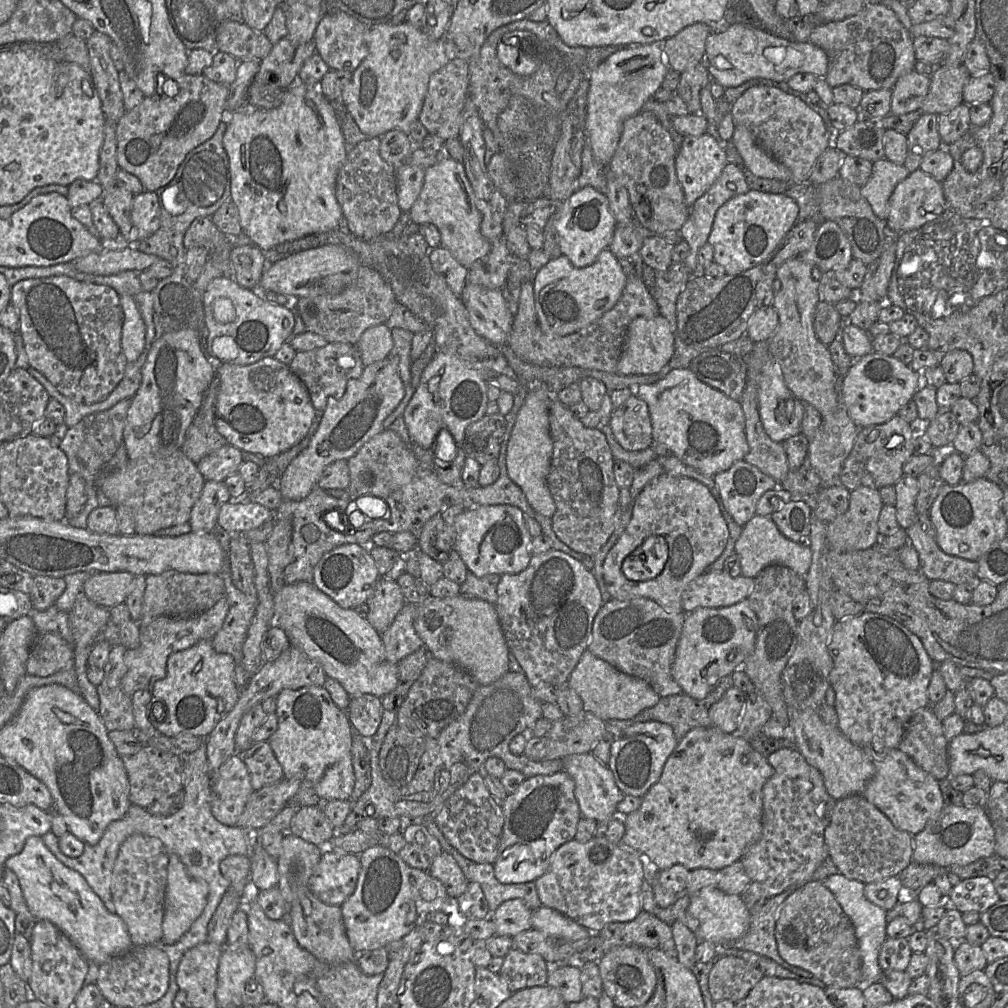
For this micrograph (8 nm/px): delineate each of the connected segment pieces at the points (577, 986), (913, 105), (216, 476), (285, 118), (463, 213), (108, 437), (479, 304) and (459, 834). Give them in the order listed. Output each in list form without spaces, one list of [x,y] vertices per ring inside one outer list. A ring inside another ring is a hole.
[[[578,964],[551,966],[546,984],[556,988],[567,1004],[579,1002],[583,999]]]
[[[914,70],[898,78],[892,87],[891,113],[903,115],[920,110],[930,87],[930,77]]]
[[[227,443],[203,457],[196,466],[206,481],[224,481],[238,471],[242,461],[242,450]]]
[[[296,78],[287,88],[285,98],[280,106],[273,109],[264,109],[245,104],[242,109],[230,113],[227,120],[228,126],[223,136],[223,146],[230,165],[230,199],[237,207],[242,232],[251,239],[254,245],[266,252],[283,242],[293,241],[310,234],[338,230],[342,226],[344,214],[336,198],[336,180],[347,156],[347,144],[335,109],[332,103],[321,93],[318,85],[308,85]]]
[[[451,157],[425,170],[422,189],[409,212],[413,223],[435,225],[441,234],[441,247],[449,250],[465,268],[490,251],[491,244],[480,231],[481,214],[464,164]]]
[[[126,398],[109,409],[92,413],[81,419],[76,425],[69,427],[59,444],[66,454],[69,465],[69,474],[78,474],[85,483],[87,500],[79,514],[68,520],[68,523],[77,528],[87,528],[87,518],[92,510],[99,507],[97,498],[98,479],[106,472],[106,465],[114,456],[117,448],[123,442],[123,431],[127,411],[132,398]]]
[[[466,283],[462,293],[469,321],[476,333],[495,345],[507,345],[514,316],[502,290]]]
[[[483,771],[472,774],[434,815],[435,822],[446,840],[464,857],[476,863],[493,864],[498,853],[504,825],[502,802],[489,792]]]

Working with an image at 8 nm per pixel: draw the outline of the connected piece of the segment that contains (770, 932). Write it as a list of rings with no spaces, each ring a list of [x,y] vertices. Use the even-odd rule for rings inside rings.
[[[790,887],[769,898],[757,913],[752,913],[748,931],[733,943],[723,946],[733,946],[740,950],[765,956],[801,977],[814,978],[815,976],[811,972],[787,963],[780,956],[775,938],[776,919],[781,904],[798,888]]]

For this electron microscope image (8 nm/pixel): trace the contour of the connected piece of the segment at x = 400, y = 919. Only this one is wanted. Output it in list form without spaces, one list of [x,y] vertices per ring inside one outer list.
[[[385,844],[360,855],[360,872],[354,893],[341,905],[345,932],[353,950],[360,954],[387,947],[426,921],[426,915],[445,910],[452,899],[444,885],[428,871],[408,866]]]

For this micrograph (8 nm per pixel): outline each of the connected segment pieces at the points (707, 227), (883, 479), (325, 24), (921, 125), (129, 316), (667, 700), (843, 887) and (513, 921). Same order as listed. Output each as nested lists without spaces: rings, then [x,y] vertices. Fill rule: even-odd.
[[[727,163],[715,182],[695,201],[690,208],[687,220],[680,229],[682,238],[688,242],[690,247],[690,253],[683,262],[690,271],[699,273],[698,252],[708,242],[717,210],[731,198],[746,193],[748,190],[750,188],[746,182],[744,170],[733,163]]]
[[[898,414],[889,421],[859,428],[853,448],[840,473],[840,484],[849,491],[859,487],[880,489],[894,486],[903,476],[903,466],[914,454],[914,437],[917,426],[903,420]]]
[[[331,10],[320,20],[313,37],[316,53],[331,70],[354,72],[368,55],[368,27],[355,17]]]
[[[922,113],[906,135],[907,154],[903,165],[910,173],[920,169],[920,164],[927,153],[943,147],[938,133],[938,116]]]
[[[129,295],[119,296],[124,313],[121,347],[127,362],[133,362],[145,346],[145,324],[135,300]]]
[[[730,674],[723,677],[703,699],[695,699],[685,693],[660,697],[656,705],[644,709],[633,718],[626,720],[611,719],[605,722],[608,730],[611,732],[620,732],[621,730],[640,722],[657,721],[666,723],[672,727],[674,735],[679,741],[693,728],[713,725],[709,716],[710,707],[719,701],[732,685],[732,674]]]
[[[838,873],[828,876],[822,881],[822,883],[832,892],[843,911],[852,921],[855,928],[855,933],[862,956],[861,985],[870,985],[874,982],[879,982],[882,969],[878,963],[878,956],[881,946],[887,938],[887,911],[870,902],[865,897],[865,884],[860,881],[849,879],[841,873]]]
[[[520,899],[503,902],[491,915],[496,926],[496,935],[513,938],[518,933],[532,928],[532,910]]]

